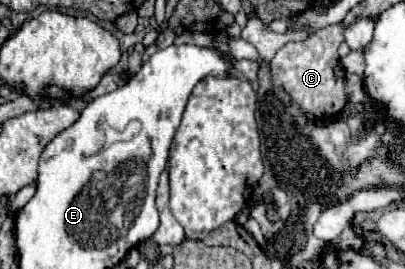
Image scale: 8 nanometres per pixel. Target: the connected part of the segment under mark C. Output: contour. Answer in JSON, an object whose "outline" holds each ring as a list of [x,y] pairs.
{"outline":[[[334,24],[316,30],[302,42],[288,42],[276,52],[276,56],[270,62],[274,84],[282,86],[292,96],[292,100],[302,110],[306,110],[308,116],[322,118],[322,116],[340,114],[340,110],[346,106],[344,70],[338,62],[340,60],[338,46],[344,42],[342,30],[344,30],[342,24]]]}

